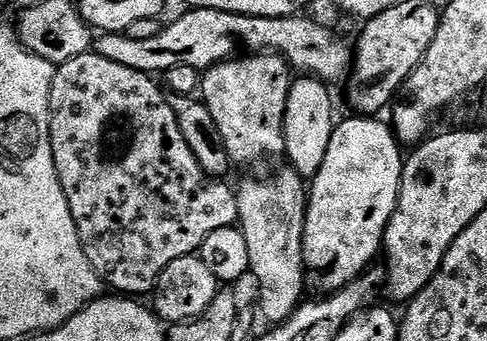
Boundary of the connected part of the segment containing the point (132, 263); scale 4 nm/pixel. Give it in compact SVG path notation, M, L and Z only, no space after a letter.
M91 50L86 52L83 56L77 56L72 58L68 62L57 65L53 69L52 75L54 81L50 87L50 141L52 142L52 150L54 151L54 161L56 162L56 174L60 178L60 186L64 190L64 194L68 198L68 206L72 210L72 218L76 222L76 230L80 234L80 242L82 243L82 249L84 254L88 258L88 262L92 266L92 270L100 277L103 285L109 286L110 284L115 293L125 294L131 298L142 298L146 295L153 293L155 283L158 279L158 275L163 272L172 262L176 262L176 258L184 258L185 256L193 256L201 249L204 238L208 238L208 234L212 234L212 230L224 230L225 228L233 228L238 224L238 198L233 187L229 188L226 185L227 181L222 178L215 178L213 176L206 175L206 172L200 166L200 162L196 160L196 154L192 154L191 147L188 146L188 142L184 142L184 134L180 134L180 126L176 122L176 114L172 110L167 93L163 91L161 87L157 88L153 84L151 77L145 72L137 72L136 70L128 70L128 66L120 66L117 62L112 62L108 58L98 55L97 51Z

